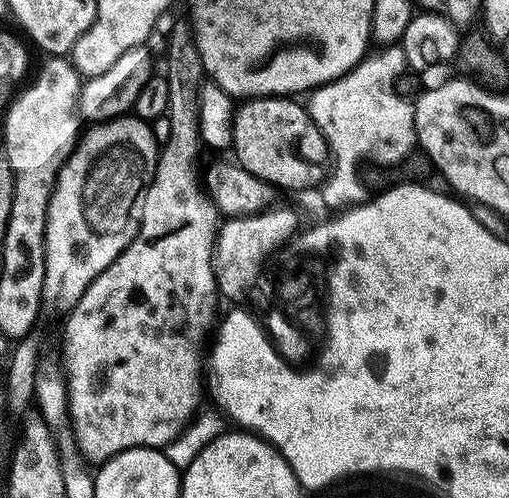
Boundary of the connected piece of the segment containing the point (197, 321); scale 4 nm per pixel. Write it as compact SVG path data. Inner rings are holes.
M175 20L172 31L164 39L166 45L166 70L164 76L168 83L168 107L166 118L170 124L170 134L166 141L161 142L158 155L158 166L150 186L142 197L142 218L138 224L138 234L128 243L128 247L111 263L107 269L84 291L84 295L69 310L66 321L66 331L62 335L62 357L66 386L70 391L70 419L74 431L74 438L78 449L86 456L87 462L101 463L117 453L129 449L162 449L172 439L176 439L182 430L190 424L195 413L199 412L198 405L204 401L204 349L202 344L208 341L208 334L215 328L214 312L218 309L220 294L218 284L214 282L214 239L220 228L220 214L209 197L206 196L200 184L200 171L194 167L198 161L198 149L203 148L202 136L198 130L198 99L204 84L202 60L194 38L194 26L189 20Z

